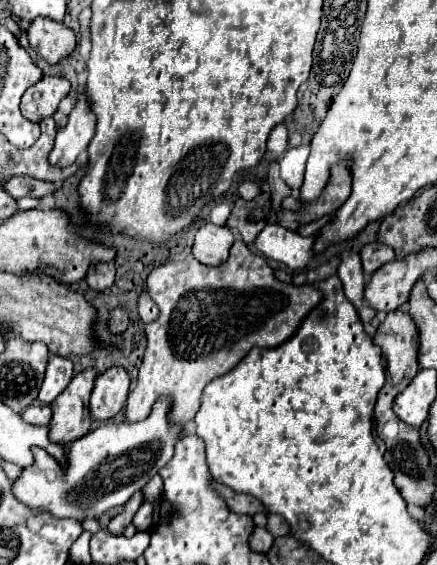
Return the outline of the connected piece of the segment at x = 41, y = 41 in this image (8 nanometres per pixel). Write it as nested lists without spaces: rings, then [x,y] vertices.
[[[34,19],[28,29],[30,47],[40,53],[50,65],[66,59],[76,49],[74,31],[52,19]]]

